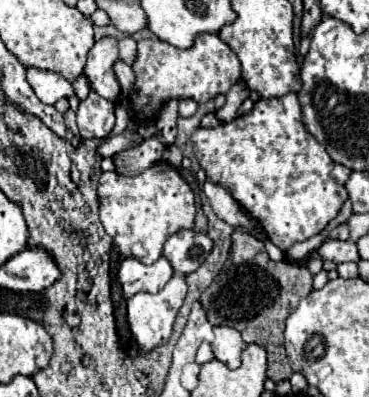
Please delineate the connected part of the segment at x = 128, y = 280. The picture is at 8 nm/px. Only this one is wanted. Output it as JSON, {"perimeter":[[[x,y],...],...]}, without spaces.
{"perimeter":[[[160,257],[152,265],[144,265],[136,259],[124,259],[118,269],[118,281],[124,297],[132,297],[140,291],[158,293],[172,277],[172,265],[164,257]]]}

